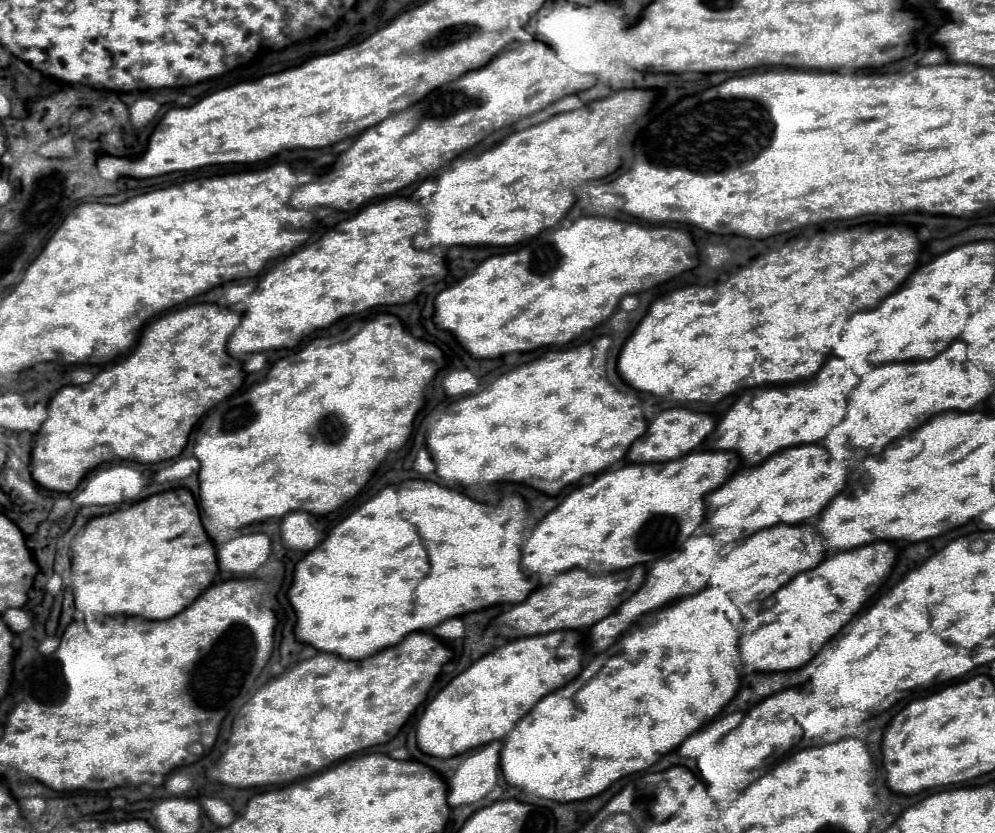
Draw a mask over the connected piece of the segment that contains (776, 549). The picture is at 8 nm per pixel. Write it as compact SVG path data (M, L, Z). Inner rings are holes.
M780 523L778 527L762 529L748 537L742 545L734 547L728 557L724 557L714 573L710 575L710 587L718 585L728 589L730 597L736 603L750 603L750 601L762 601L770 597L778 587L786 585L794 575L808 571L810 567L816 567L824 559L824 547L814 539L814 527L812 525L798 525L798 527L786 527Z

